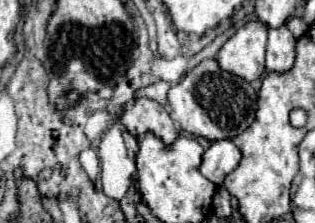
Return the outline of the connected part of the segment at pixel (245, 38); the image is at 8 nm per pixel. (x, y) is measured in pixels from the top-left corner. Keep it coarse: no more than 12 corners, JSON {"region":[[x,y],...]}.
{"region":[[253,20],[217,54],[223,70],[253,82],[265,72],[267,26]]}

